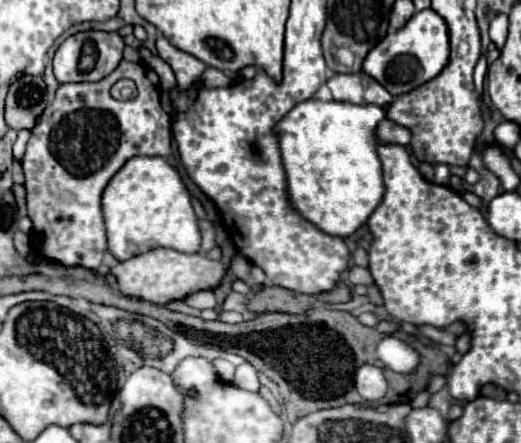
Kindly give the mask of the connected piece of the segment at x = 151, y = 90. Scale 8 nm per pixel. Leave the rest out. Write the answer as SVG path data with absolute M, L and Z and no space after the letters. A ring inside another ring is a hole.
M123 60L107 78L103 78L103 82L81 82L81 84L61 84L59 90L57 90L57 96L55 100L43 110L41 114L41 122L33 128L33 134L27 142L27 148L25 148L25 156L23 156L23 172L25 172L25 190L27 190L27 214L33 222L33 248L39 250L45 258L49 260L55 260L63 266L83 266L83 268L89 268L89 270L97 270L101 260L103 260L103 254L107 250L107 238L105 238L105 224L103 224L103 214L101 214L101 194L105 190L105 186L109 184L109 180L115 176L115 172L133 156L163 156L167 158L171 154L171 134L169 134L169 116L167 112L161 108L159 104L159 76L143 62L135 64L135 62L127 62ZM121 78L131 78L135 84L137 84L137 98L133 100L125 100L125 102L119 102L115 100L111 94L109 94L109 88L121 80Z

